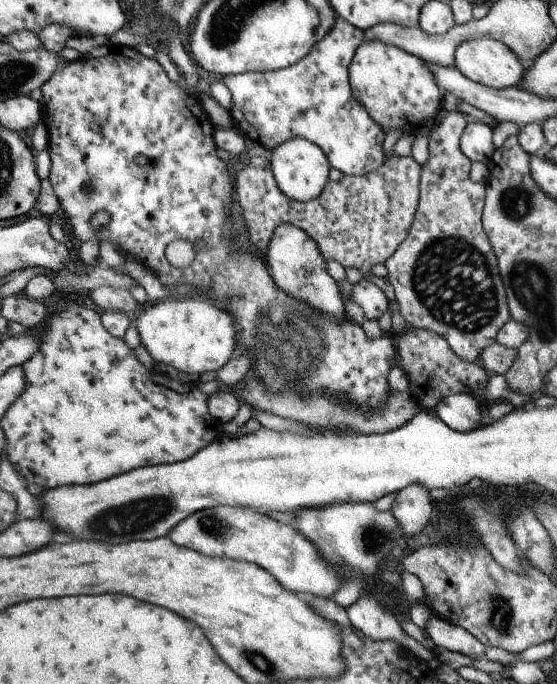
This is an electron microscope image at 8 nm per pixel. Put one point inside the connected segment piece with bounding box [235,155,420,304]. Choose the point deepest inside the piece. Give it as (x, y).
(358, 221)

